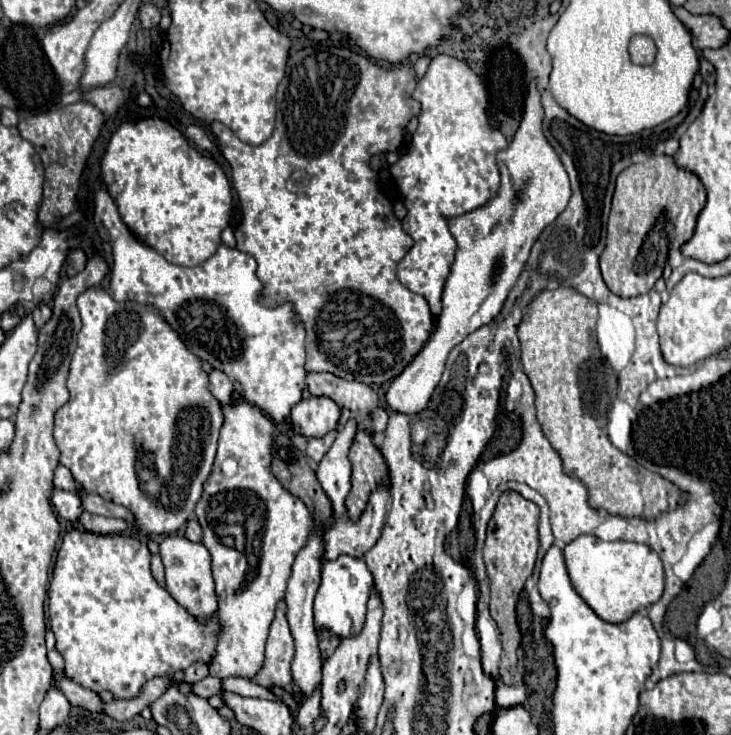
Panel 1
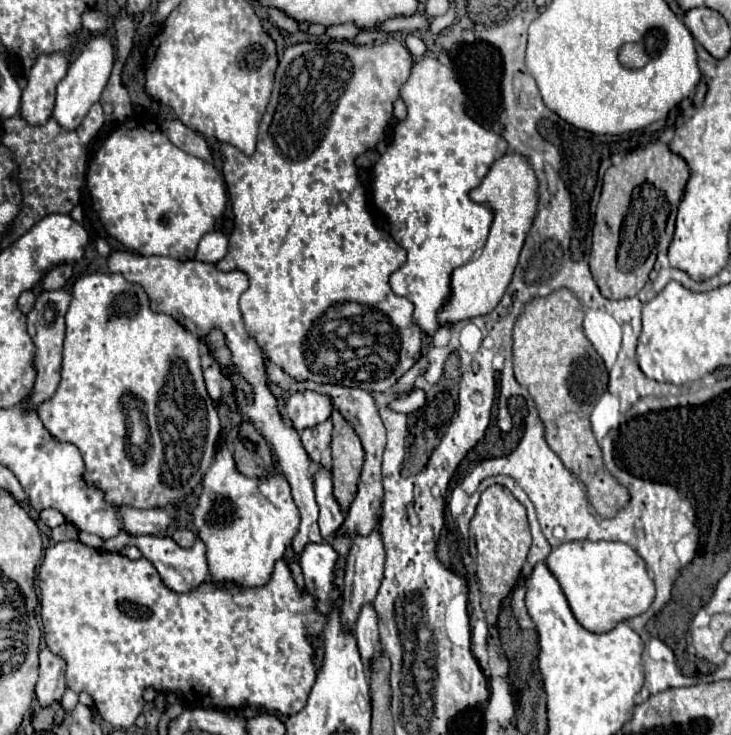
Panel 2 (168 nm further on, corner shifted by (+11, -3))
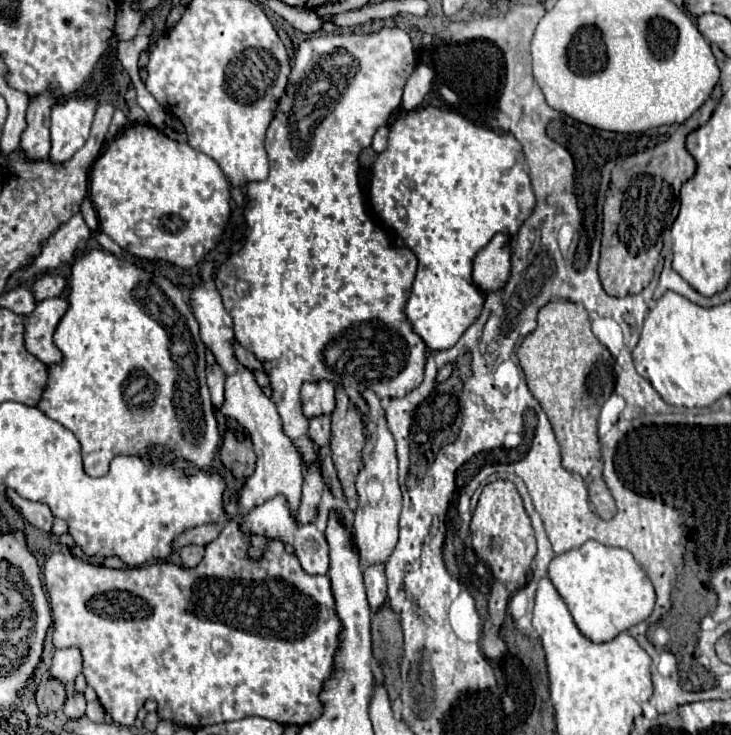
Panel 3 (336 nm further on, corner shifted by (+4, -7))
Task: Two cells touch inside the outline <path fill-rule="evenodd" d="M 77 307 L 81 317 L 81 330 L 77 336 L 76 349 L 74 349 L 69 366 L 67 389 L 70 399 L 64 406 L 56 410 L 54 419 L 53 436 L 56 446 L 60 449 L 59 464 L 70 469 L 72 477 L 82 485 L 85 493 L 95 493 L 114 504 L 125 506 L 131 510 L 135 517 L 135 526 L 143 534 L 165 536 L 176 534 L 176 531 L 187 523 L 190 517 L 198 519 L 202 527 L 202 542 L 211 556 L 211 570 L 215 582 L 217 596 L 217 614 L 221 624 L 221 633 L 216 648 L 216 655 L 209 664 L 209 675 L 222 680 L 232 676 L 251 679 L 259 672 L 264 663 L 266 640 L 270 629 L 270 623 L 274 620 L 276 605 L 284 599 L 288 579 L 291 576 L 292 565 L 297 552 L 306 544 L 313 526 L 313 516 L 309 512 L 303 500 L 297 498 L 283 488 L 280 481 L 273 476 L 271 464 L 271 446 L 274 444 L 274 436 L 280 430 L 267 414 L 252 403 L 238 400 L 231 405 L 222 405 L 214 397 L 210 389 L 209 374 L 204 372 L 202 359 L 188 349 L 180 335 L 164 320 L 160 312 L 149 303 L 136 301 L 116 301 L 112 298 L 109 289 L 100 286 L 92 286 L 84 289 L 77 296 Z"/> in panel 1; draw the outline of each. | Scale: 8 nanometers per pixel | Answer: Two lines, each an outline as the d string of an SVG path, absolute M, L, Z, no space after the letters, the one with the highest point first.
M100 285L84 289L84 292L77 296L77 307L81 317L81 330L77 336L77 348L74 349L72 355L66 383L70 399L56 410L54 419L53 436L56 446L60 449L59 464L70 469L72 477L82 485L85 493L98 494L114 504L131 510L135 517L135 526L141 533L161 537L176 534L176 531L194 516L196 505L202 495L203 484L210 477L217 453L220 430L224 424L223 405L211 392L209 374L204 372L202 359L188 349L180 335L164 320L154 306L136 301L116 301L112 298L109 289Z
M243 400L238 402L240 404L234 401L231 405L223 405L224 424L219 434L217 453L194 513L202 527L201 541L211 556L211 570L215 582L221 633L216 655L209 664L209 675L219 680L230 676L251 679L262 668L266 640L270 623L274 620L276 605L284 599L294 559L306 544L314 524L313 516L303 500L283 488L271 472L271 446L280 426L252 403Z

